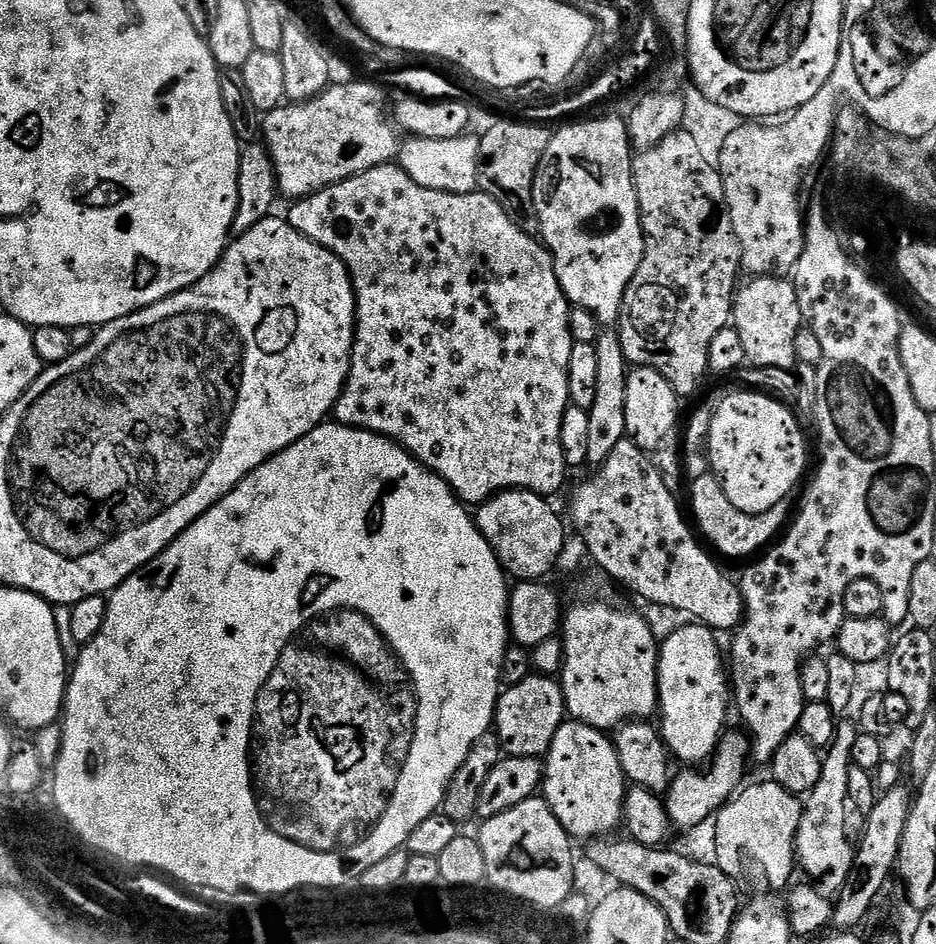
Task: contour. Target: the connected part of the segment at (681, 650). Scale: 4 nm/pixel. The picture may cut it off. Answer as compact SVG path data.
M688 622L685 628L672 632L663 637L658 648L656 661L656 681L660 691L658 705L659 731L662 733L668 751L673 757L685 760L685 765L699 766L698 764L711 761L716 745L725 731L724 719L730 712L730 676L726 671L726 660L720 657L720 644L717 633L713 629L705 628L699 622Z

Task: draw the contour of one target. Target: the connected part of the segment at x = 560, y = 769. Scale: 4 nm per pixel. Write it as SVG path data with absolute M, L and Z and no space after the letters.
M569 719L554 734L554 742L550 746L546 759L543 761L544 778L542 781L542 796L547 800L558 822L568 831L569 836L577 841L591 842L597 838L607 837L617 827L621 827L624 819L624 797L626 781L624 771L618 762L616 745L608 740L603 731L582 724L579 720Z

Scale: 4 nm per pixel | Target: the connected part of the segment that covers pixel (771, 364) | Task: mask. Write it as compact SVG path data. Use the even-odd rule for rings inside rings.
M757 276L739 289L732 305L731 323L742 338L746 350L746 361L753 369L795 369L798 361L794 354L794 338L798 338L805 323L798 306L796 285L783 276Z

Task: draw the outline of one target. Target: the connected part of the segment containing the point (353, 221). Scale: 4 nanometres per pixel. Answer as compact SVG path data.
M395 163L339 180L337 184L297 199L293 204L296 205L286 213L288 224L315 244L333 252L348 267L352 288L356 291L356 340L352 344L352 365L334 409L335 419L348 428L365 428L402 445L418 463L437 472L465 505L479 506L497 492L514 488L552 498L563 486L564 475L570 472L562 454L562 418L570 406L568 371L574 341L568 317L570 305L558 282L558 274L552 269L552 256L543 243L538 242L535 235L527 236L506 209L486 193L477 190L454 194L430 190L418 186L418 182Z

